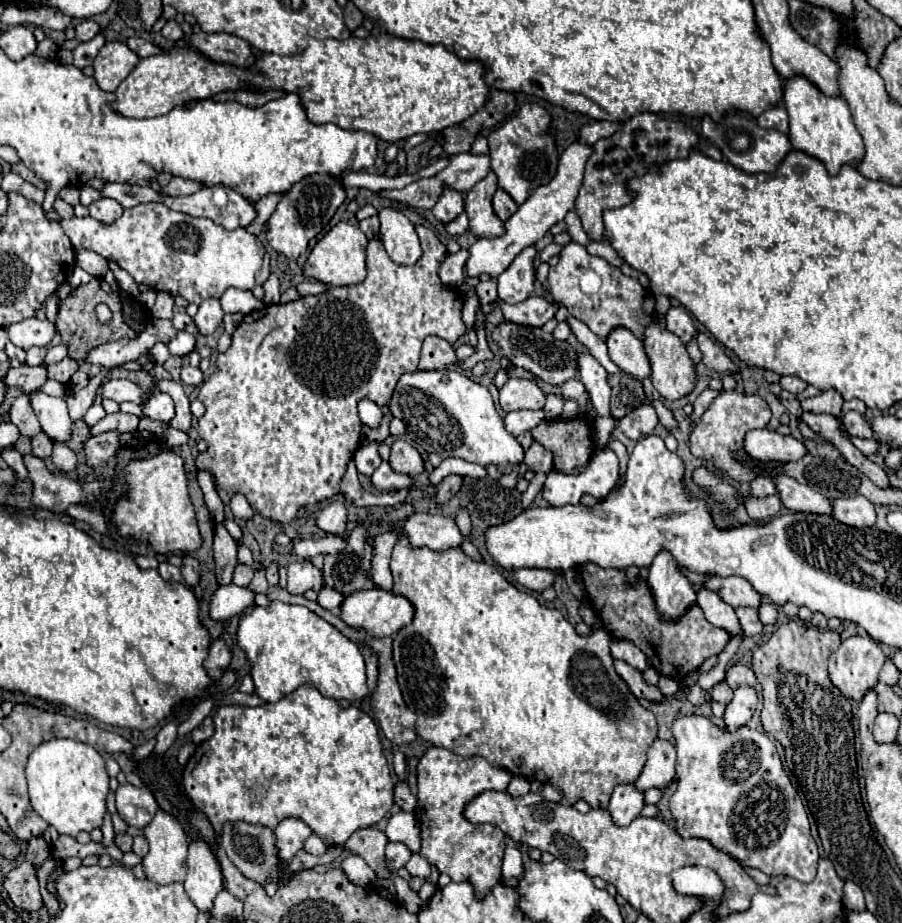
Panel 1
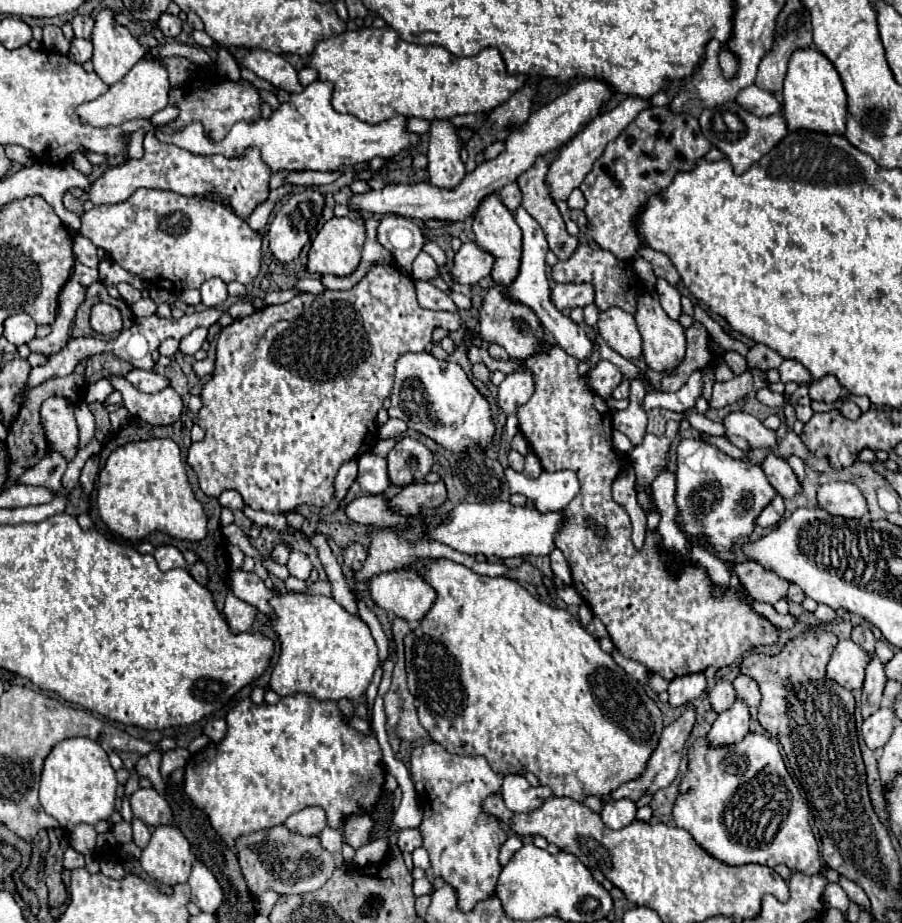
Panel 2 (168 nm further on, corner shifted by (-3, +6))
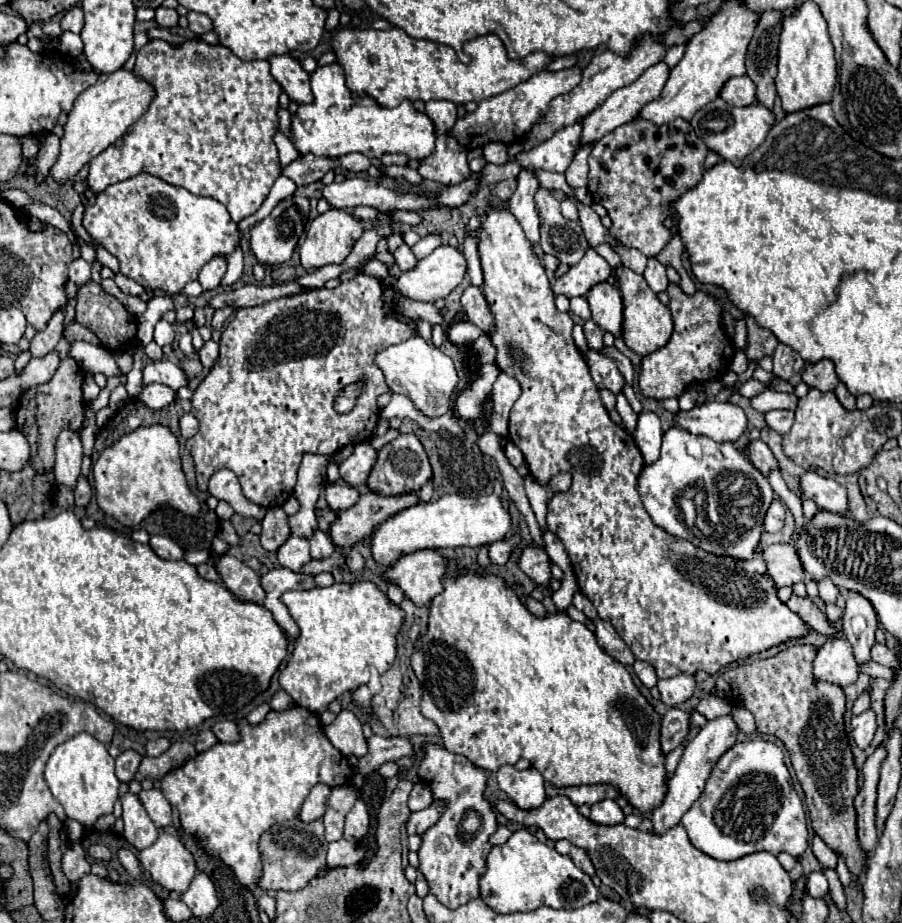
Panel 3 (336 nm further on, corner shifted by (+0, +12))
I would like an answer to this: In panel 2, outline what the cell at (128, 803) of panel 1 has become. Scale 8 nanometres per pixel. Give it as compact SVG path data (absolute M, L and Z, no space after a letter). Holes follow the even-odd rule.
M139 788L129 796L133 816L155 828L171 822L171 808L155 788Z

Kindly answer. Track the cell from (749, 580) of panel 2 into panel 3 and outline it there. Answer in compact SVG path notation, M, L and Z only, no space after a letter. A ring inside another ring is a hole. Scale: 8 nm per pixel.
M774 544L762 552L762 558L766 560L768 574L774 578L776 588L794 586L796 582L806 580L806 574L804 574L804 568L800 564L800 556L796 552L796 546Z

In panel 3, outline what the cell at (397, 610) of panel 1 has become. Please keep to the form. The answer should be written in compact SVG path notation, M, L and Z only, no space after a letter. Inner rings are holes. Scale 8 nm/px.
M418 550L400 558L384 578L396 582L416 606L426 606L442 592L446 572L448 560L438 550Z

